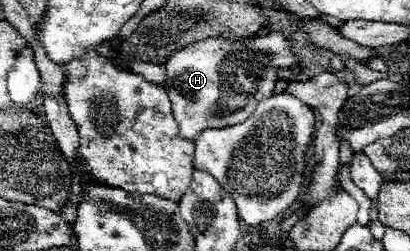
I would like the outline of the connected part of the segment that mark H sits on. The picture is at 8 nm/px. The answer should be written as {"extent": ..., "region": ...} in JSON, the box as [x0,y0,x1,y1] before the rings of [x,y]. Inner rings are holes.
{"extent":[166,33,298,139],"region":[[[266,33],[250,39],[236,39],[236,43],[228,43],[228,39],[206,39],[204,43],[192,43],[192,47],[184,47],[178,53],[172,53],[166,63],[166,91],[172,101],[174,117],[180,125],[180,135],[186,139],[196,139],[204,129],[220,129],[228,125],[242,123],[248,115],[254,113],[260,99],[266,99],[274,93],[274,83],[278,81],[280,69],[292,69],[298,63],[298,55],[292,49],[290,39],[284,33]]]}

